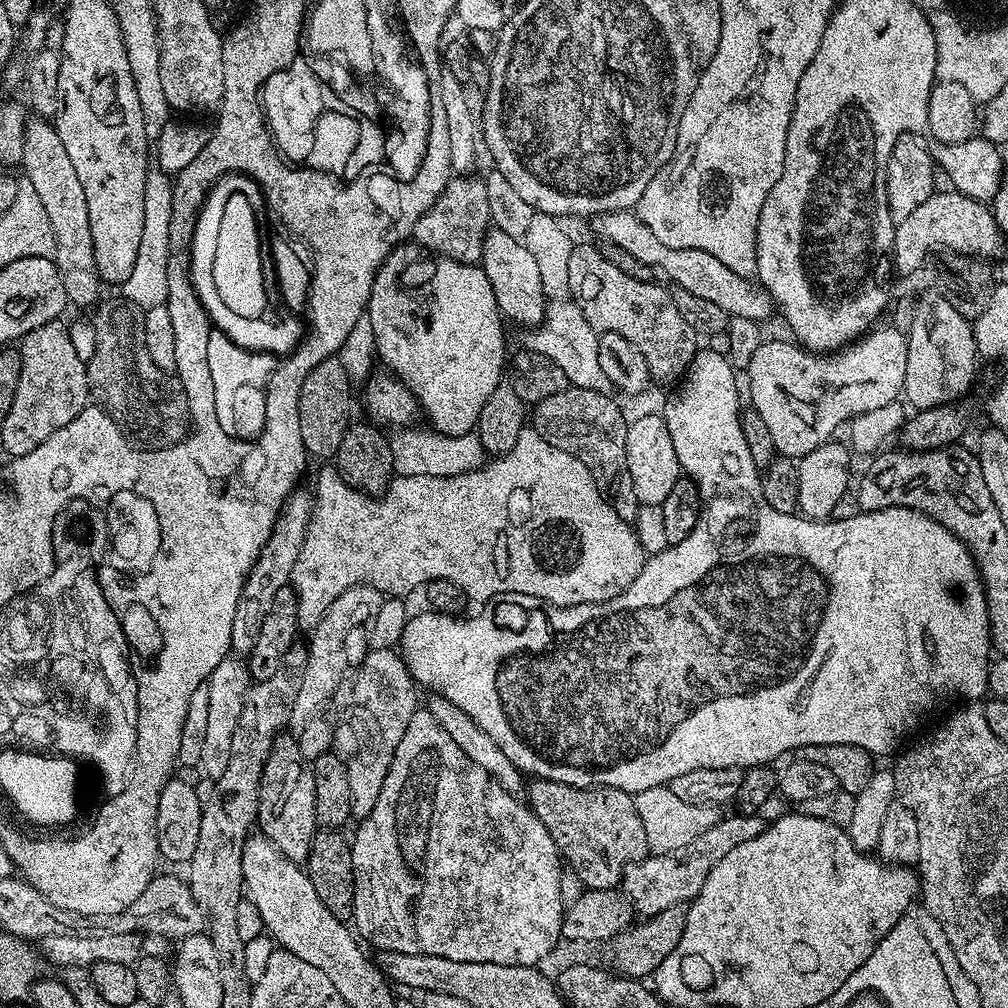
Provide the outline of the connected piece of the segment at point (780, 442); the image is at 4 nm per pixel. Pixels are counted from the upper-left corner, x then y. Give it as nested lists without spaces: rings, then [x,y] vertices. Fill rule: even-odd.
[[[876,326],[867,334],[860,337],[859,340],[848,345],[847,348],[840,349],[835,354],[817,354],[809,352],[807,348],[800,347],[799,344],[788,340],[770,340],[765,339],[762,344],[758,346],[754,356],[750,359],[750,364],[746,369],[748,375],[748,388],[746,384],[746,396],[752,399],[750,408],[762,416],[762,421],[766,422],[767,429],[770,430],[771,437],[774,438],[774,446],[777,453],[782,456],[790,456],[799,458],[810,454],[810,450],[818,450],[818,446],[829,443],[833,439],[832,436],[840,427],[847,425],[853,416],[858,414],[866,414],[866,410],[878,410],[887,404],[897,403],[901,399],[904,390],[904,379],[906,378],[906,350],[908,349],[908,338],[903,331],[900,332],[896,328],[880,328]]]

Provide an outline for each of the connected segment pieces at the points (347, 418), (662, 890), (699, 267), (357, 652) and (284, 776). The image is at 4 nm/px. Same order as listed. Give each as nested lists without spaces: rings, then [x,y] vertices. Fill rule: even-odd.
[[[339,358],[323,360],[306,374],[306,382],[302,382],[302,390],[298,398],[298,426],[302,430],[302,442],[309,457],[328,462],[333,459],[342,446],[342,438],[353,423],[352,388],[354,381],[342,366]]]
[[[735,814],[727,816],[710,826],[706,834],[698,834],[686,846],[678,846],[678,850],[670,850],[666,854],[657,856],[649,855],[648,859],[640,861],[638,864],[631,864],[624,871],[622,881],[623,895],[627,896],[633,909],[643,917],[653,916],[662,910],[670,910],[670,906],[679,904],[687,905],[702,890],[702,882],[706,882],[706,874],[734,850],[742,842],[750,842],[750,838],[758,838],[762,830],[766,827],[766,820],[763,815],[745,816]]]
[[[635,211],[599,212],[591,217],[590,224],[593,234],[601,236],[604,244],[613,244],[627,250],[633,258],[638,258],[638,262],[646,262],[646,266],[653,270],[660,271],[661,268],[673,280],[671,283],[675,287],[694,294],[694,298],[714,302],[714,306],[726,310],[729,318],[737,316],[765,322],[771,318],[772,312],[774,316],[772,295],[761,288],[759,283],[742,274],[734,274],[730,266],[718,262],[714,254],[706,254],[704,250],[694,250],[690,246],[674,250],[670,246],[662,246],[662,242],[658,242],[658,237],[651,232],[650,226],[646,226],[646,222],[642,222],[642,218],[637,216]]]
[[[359,584],[334,598],[328,609],[320,616],[318,626],[311,629],[312,641],[306,644],[308,661],[304,667],[302,686],[298,686],[298,699],[294,702],[290,728],[293,733],[300,733],[319,712],[324,703],[331,701],[340,691],[346,677],[360,661],[368,655],[368,630],[385,599],[383,592],[368,584]]]
[[[292,734],[277,736],[260,783],[260,805],[256,815],[259,831],[267,840],[274,842],[286,858],[297,862],[307,861],[312,840],[318,831],[314,806],[314,774],[311,763],[302,758],[299,739]]]

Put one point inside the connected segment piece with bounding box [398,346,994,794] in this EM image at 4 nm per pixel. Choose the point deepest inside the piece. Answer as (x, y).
(763, 632)

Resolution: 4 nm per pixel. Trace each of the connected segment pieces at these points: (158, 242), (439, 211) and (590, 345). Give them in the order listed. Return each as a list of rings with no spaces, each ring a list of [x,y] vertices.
[[[156,170],[147,176],[143,195],[143,222],[141,245],[138,246],[137,261],[130,277],[122,285],[123,297],[144,311],[167,303],[169,294],[168,260],[170,236],[170,211],[174,182]]]
[[[456,174],[448,181],[442,194],[422,214],[416,223],[415,243],[429,252],[457,260],[463,264],[480,264],[484,249],[484,235],[490,227],[490,202],[486,198],[486,186],[483,179],[472,174]]]
[[[571,299],[551,301],[544,309],[544,321],[529,332],[532,333],[525,338],[523,347],[530,352],[546,354],[546,358],[558,362],[571,387],[595,392],[613,391],[610,378],[606,378],[602,365],[598,363],[598,333],[592,329],[590,322],[586,322],[582,310],[578,310]]]

